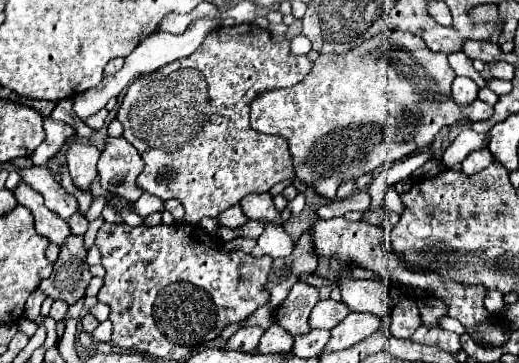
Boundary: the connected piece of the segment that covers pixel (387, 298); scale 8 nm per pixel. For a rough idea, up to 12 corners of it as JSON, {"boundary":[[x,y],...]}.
{"boundary":[[343,280],[341,300],[353,312],[389,320],[383,282]]}

